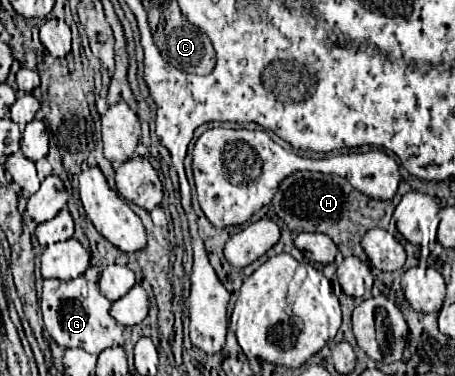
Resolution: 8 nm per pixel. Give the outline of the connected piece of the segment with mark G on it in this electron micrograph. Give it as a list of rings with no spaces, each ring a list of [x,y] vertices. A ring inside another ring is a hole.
[[[77,277],[71,281],[61,279],[45,279],[41,293],[41,313],[45,321],[45,331],[57,341],[59,347],[81,347],[87,353],[99,355],[109,347],[123,345],[123,329],[109,315],[111,301],[99,291],[97,283],[87,281],[85,277]]]

